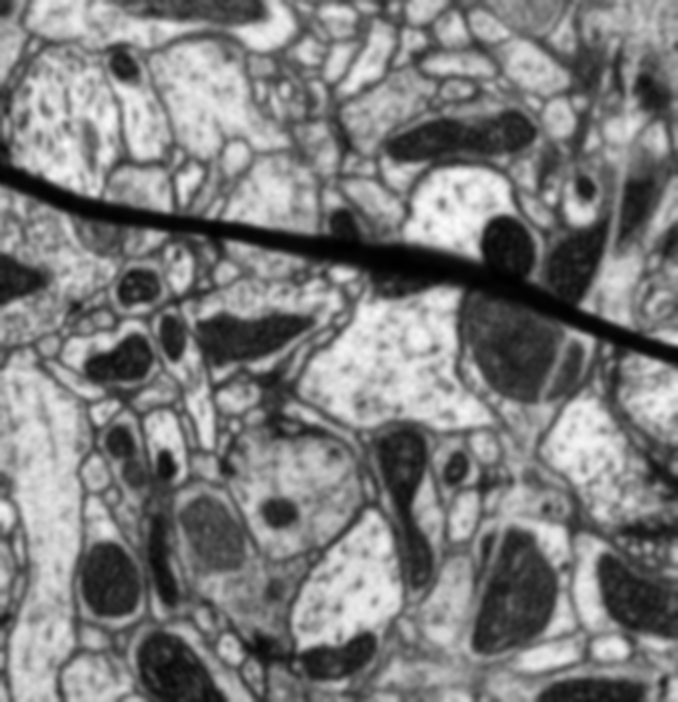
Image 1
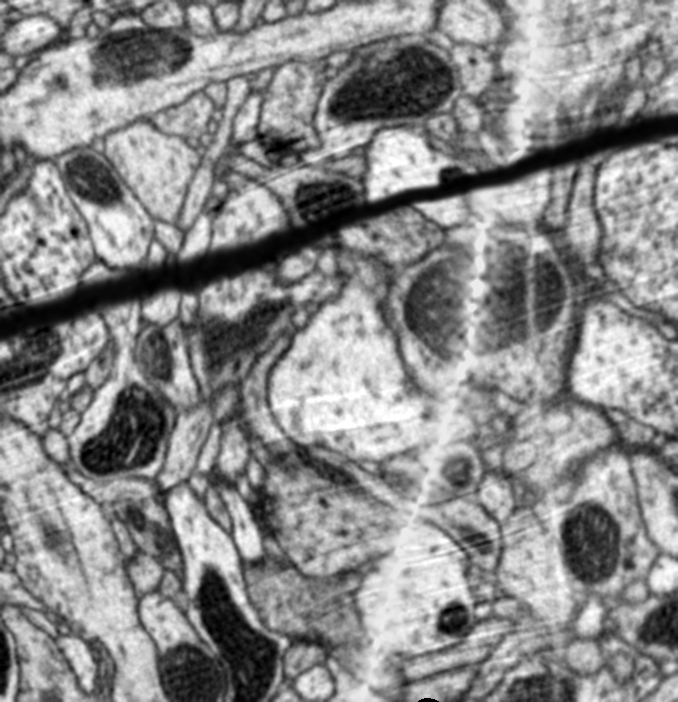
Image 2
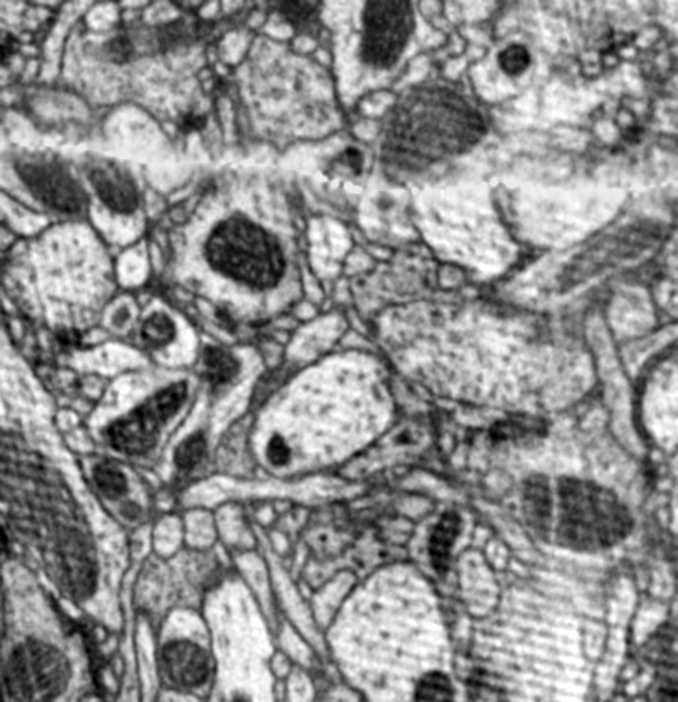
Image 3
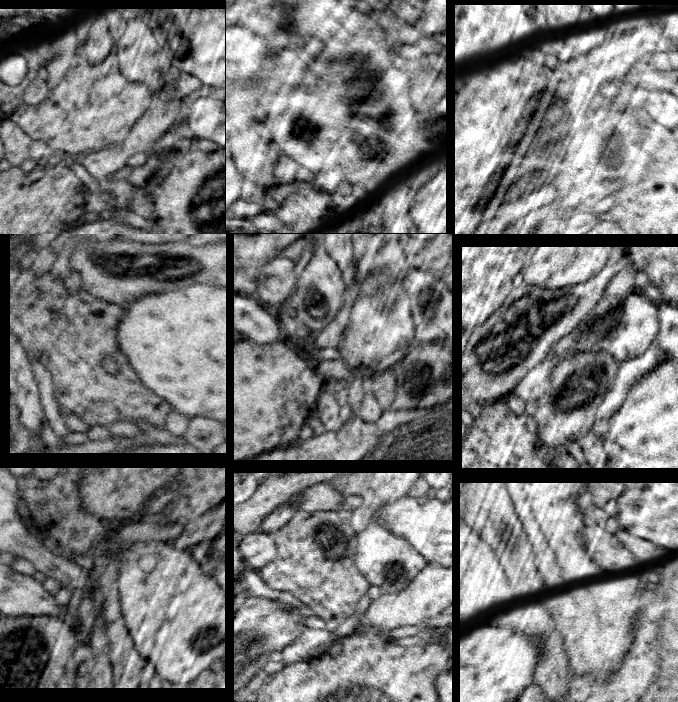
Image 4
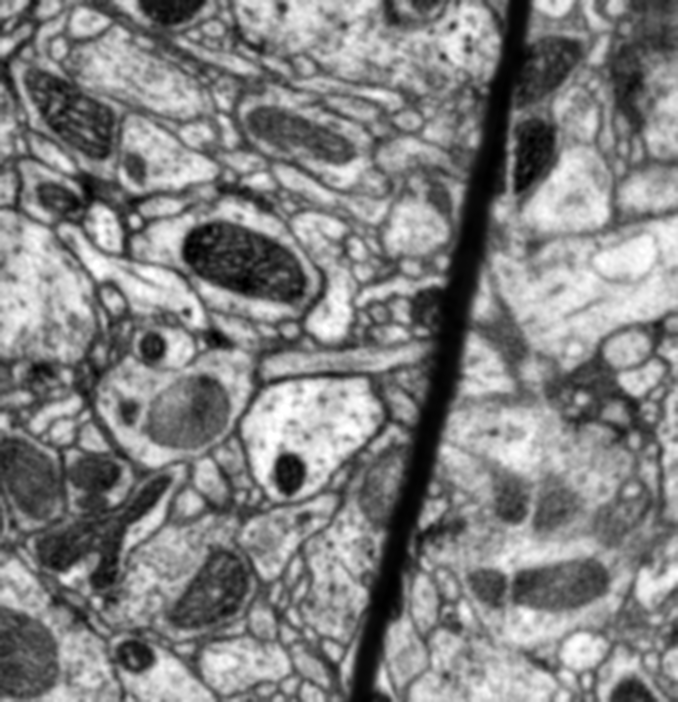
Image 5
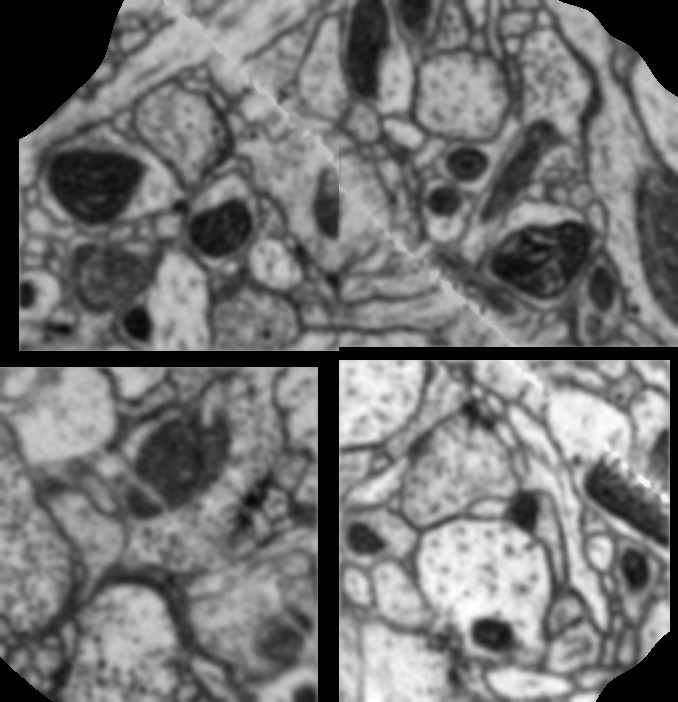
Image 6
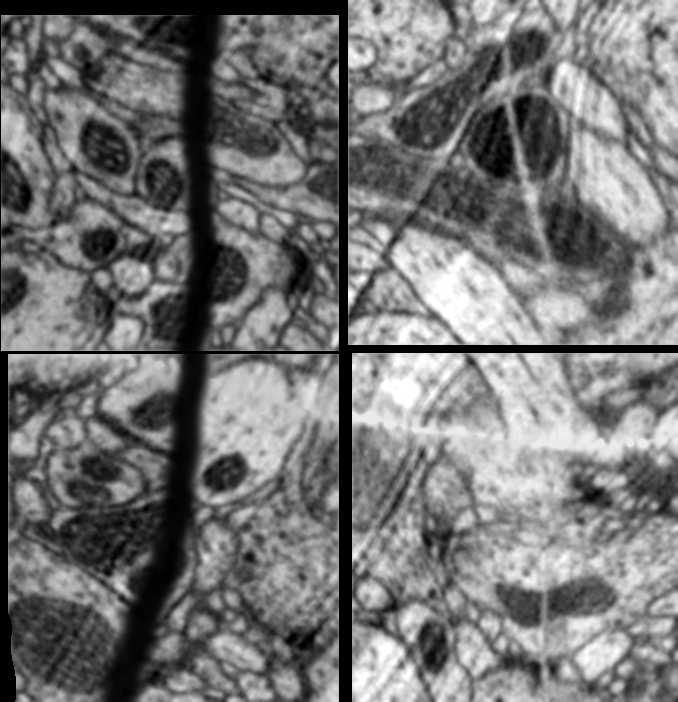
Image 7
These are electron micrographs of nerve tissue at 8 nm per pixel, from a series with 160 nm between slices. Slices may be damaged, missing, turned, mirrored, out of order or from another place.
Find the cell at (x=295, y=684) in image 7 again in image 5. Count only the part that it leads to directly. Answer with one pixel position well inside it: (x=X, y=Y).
(x=309, y=666)

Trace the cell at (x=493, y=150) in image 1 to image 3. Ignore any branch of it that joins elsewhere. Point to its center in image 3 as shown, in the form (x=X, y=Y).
(x=373, y=16)

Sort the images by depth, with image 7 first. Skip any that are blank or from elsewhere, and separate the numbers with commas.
7, 5, 4, 3, 6, 2, 1

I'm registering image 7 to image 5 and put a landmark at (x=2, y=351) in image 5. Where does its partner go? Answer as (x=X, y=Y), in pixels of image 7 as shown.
(x=28, y=366)

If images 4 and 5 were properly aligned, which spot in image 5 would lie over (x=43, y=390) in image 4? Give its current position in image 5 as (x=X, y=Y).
(x=338, y=524)

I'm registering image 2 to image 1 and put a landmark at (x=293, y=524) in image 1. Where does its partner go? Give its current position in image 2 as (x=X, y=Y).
(x=338, y=542)

